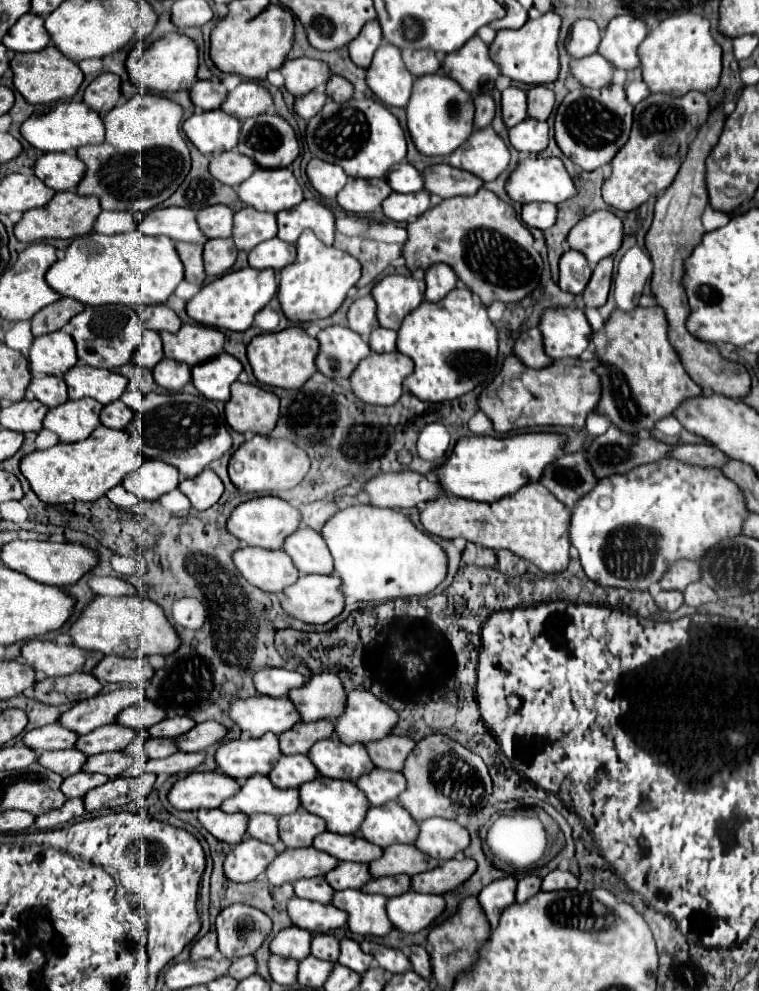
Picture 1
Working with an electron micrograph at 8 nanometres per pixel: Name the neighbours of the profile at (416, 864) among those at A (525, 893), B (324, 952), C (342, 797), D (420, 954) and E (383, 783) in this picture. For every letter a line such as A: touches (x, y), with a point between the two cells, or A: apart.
A: apart
B: apart
C: apart
D: apart
E: apart

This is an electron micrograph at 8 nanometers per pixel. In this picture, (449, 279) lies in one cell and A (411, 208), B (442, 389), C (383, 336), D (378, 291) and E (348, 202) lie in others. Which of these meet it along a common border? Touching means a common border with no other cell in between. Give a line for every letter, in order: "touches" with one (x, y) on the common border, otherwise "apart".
A: apart
B: touches (442, 298)
C: apart
D: touches (425, 289)
E: apart

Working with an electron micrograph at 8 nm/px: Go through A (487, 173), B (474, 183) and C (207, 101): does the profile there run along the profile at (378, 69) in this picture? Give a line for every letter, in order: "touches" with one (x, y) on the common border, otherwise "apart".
A: apart
B: apart
C: apart

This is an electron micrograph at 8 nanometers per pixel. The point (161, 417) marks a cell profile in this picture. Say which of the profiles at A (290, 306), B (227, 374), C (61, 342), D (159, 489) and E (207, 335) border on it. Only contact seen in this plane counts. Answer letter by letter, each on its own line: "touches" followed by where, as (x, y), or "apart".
A: apart
B: touches (206, 398)
C: apart
D: touches (169, 464)
E: apart

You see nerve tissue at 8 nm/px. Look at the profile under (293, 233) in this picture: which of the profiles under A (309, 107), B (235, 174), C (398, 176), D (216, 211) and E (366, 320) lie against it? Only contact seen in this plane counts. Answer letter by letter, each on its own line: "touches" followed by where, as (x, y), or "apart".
A: apart
B: apart
C: apart
D: apart
E: apart

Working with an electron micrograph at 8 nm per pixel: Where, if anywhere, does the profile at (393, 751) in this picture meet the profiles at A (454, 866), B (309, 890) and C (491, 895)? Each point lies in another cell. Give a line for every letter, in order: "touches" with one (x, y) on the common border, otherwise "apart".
A: apart
B: apart
C: apart

